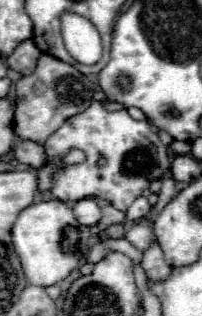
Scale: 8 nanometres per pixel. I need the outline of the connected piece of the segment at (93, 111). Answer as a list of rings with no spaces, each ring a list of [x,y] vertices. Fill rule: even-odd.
[[[94,101],[86,111],[66,119],[66,123],[48,137],[44,149],[46,159],[52,163],[60,163],[70,149],[82,149],[86,153],[84,163],[58,167],[52,175],[50,191],[56,199],[76,203],[80,199],[96,197],[110,201],[116,209],[122,211],[126,211],[144,189],[148,189],[150,181],[166,177],[172,165],[172,157],[168,155],[166,145],[162,145],[158,133],[154,133],[146,121],[132,119],[126,109],[108,111],[98,101]],[[100,157],[106,159],[104,167],[98,167],[96,163]]]

